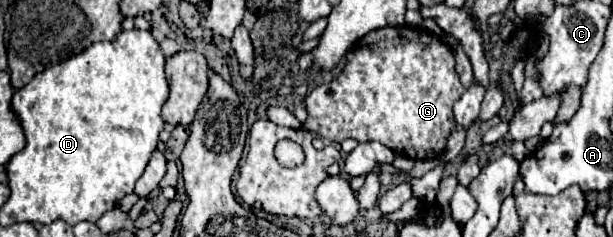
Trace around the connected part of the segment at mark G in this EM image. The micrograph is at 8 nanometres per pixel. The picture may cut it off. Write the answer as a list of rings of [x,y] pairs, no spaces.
[[[420,25],[382,27],[370,31],[348,53],[342,71],[326,85],[318,85],[306,97],[308,119],[304,127],[318,133],[322,139],[342,143],[344,139],[380,141],[398,155],[410,159],[436,159],[444,153],[446,141],[456,127],[452,105],[464,93],[456,73],[454,49],[442,39],[432,35]]]

